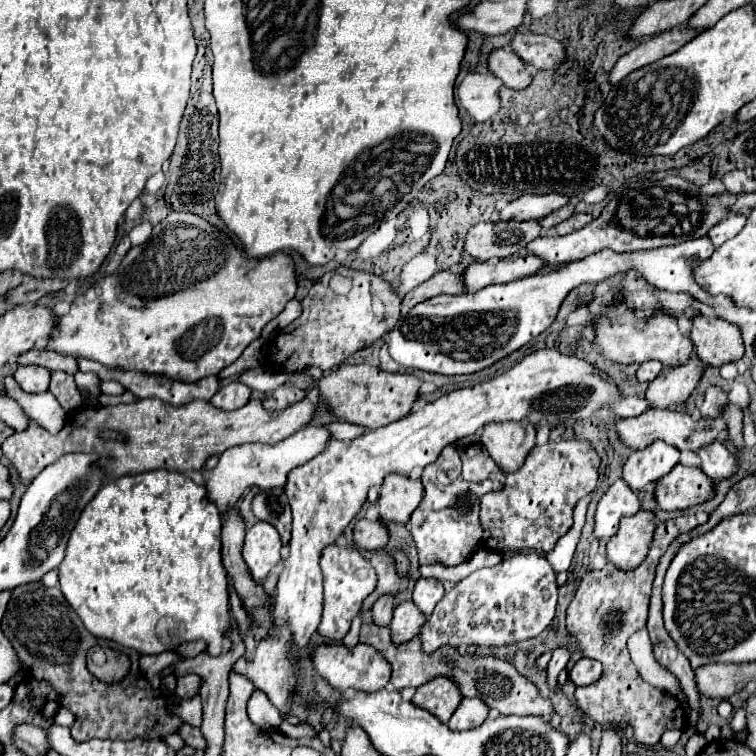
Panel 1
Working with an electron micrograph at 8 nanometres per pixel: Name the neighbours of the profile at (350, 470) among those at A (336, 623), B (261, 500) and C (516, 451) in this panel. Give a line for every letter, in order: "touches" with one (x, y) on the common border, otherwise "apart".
A: touches (322, 581)
B: touches (291, 515)
C: touches (508, 421)

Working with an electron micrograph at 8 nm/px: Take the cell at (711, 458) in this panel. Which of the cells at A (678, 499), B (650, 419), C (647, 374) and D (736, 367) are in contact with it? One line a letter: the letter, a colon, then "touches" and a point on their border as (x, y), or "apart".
A: touches (705, 474)
B: touches (707, 444)
C: apart
D: apart

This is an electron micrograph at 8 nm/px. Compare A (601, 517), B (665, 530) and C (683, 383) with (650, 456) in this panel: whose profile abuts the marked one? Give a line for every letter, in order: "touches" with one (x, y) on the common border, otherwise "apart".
A: touches (629, 486)
B: apart
C: apart

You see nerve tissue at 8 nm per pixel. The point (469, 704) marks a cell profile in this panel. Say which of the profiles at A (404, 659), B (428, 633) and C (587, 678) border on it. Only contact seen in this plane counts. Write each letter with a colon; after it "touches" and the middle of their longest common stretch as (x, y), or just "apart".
A: touches (480, 700)
B: apart
C: apart

